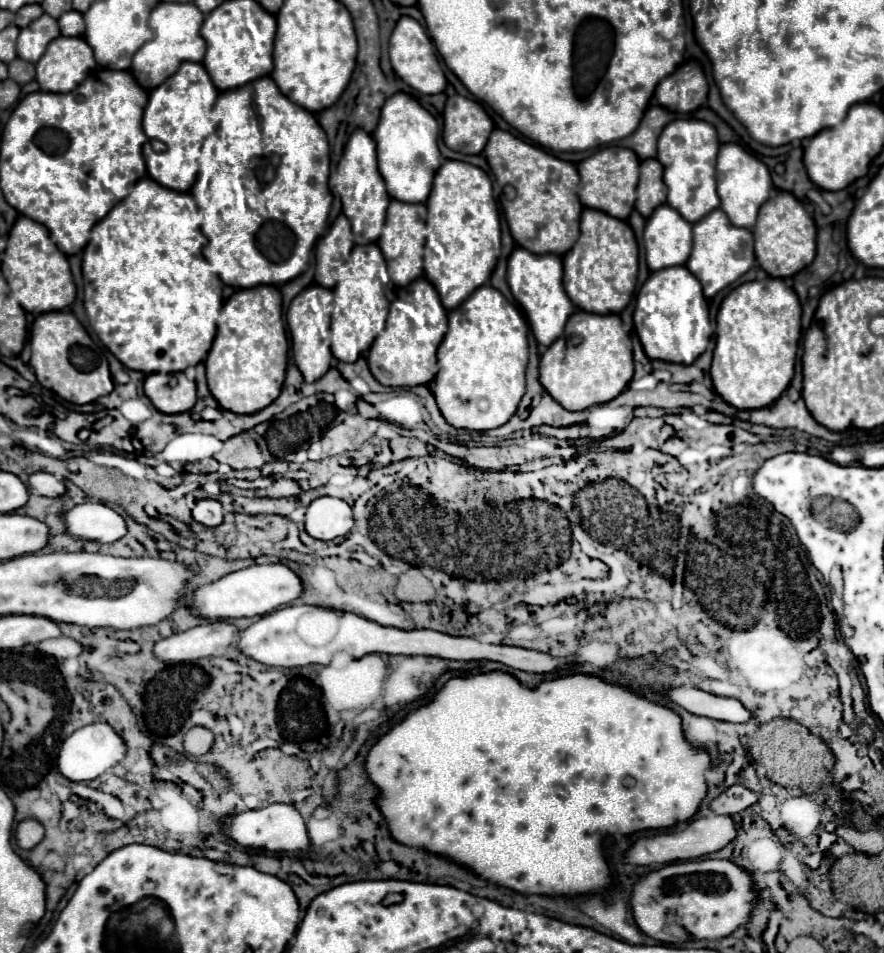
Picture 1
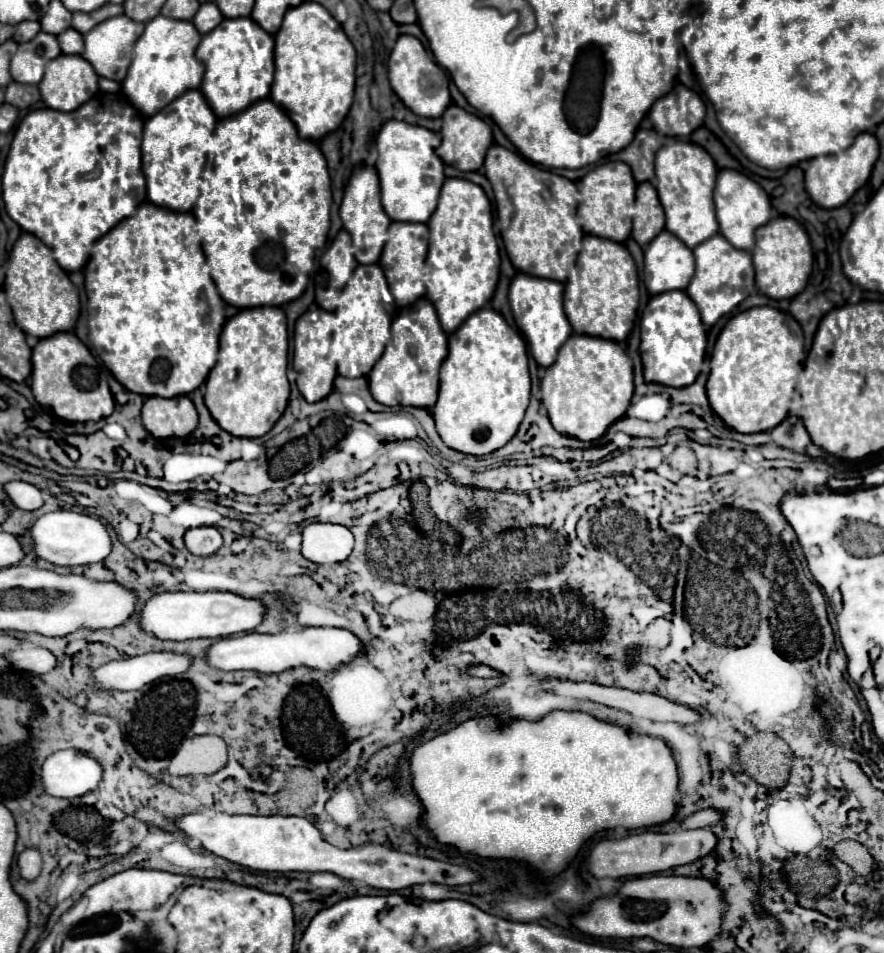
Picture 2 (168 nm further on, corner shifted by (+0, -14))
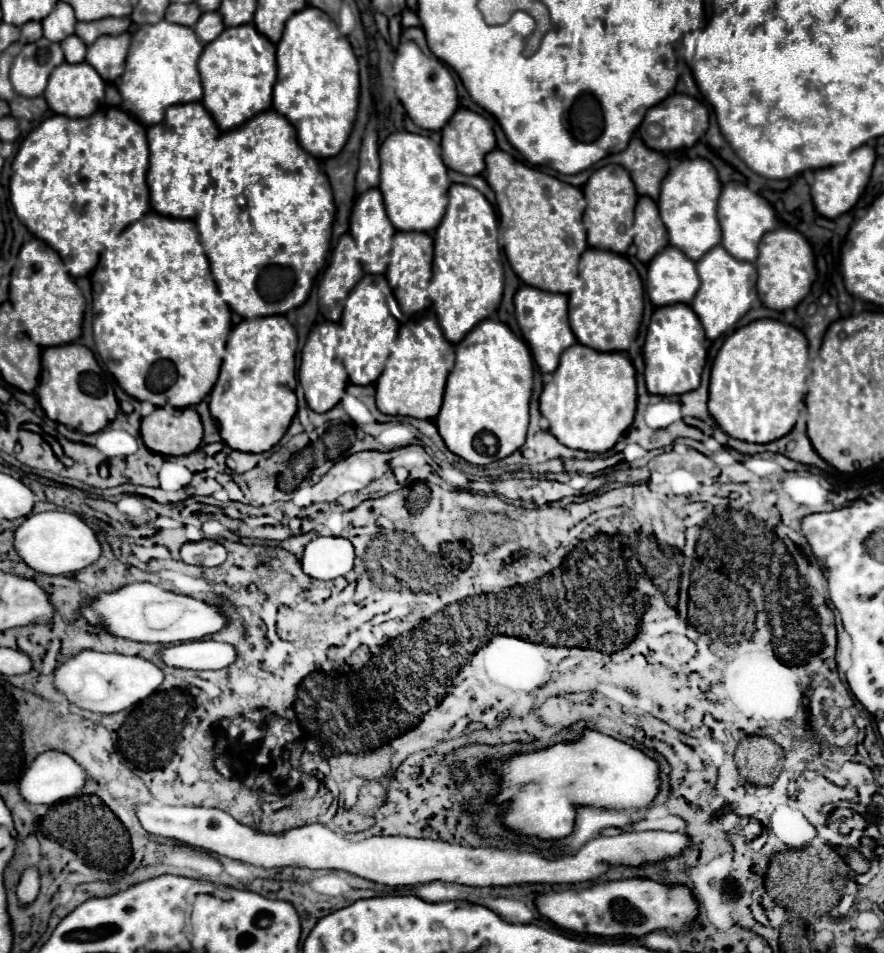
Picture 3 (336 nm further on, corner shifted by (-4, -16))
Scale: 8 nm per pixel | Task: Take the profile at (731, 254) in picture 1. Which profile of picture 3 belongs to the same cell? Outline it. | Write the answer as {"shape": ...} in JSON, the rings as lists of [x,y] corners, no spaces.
{"shape":[[[714,246],[708,250],[698,262],[696,270],[700,276],[700,288],[690,302],[690,308],[698,312],[702,326],[706,330],[706,340],[716,340],[720,334],[728,332],[752,306],[758,298],[756,292],[756,268],[752,262],[742,262],[730,256],[722,246]]]}

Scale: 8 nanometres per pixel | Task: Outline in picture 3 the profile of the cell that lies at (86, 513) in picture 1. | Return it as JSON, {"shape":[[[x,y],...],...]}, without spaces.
{"shape":[[[42,512],[30,514],[22,526],[18,526],[14,534],[14,544],[20,558],[34,570],[44,574],[68,574],[78,572],[90,564],[94,564],[100,554],[102,546],[98,542],[96,532],[76,514],[72,512]]]}

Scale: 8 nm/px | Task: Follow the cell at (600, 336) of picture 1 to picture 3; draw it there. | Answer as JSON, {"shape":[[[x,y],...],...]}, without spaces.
{"shape":[[[580,342],[570,346],[562,356],[552,380],[540,394],[540,412],[550,422],[550,432],[568,448],[580,448],[586,452],[610,450],[630,428],[636,412],[636,378],[634,366],[622,352],[598,352]]]}

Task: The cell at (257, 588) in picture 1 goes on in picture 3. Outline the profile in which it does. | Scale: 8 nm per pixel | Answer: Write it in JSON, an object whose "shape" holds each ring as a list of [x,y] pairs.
{"shape":[[[134,582],[110,594],[98,594],[94,602],[82,610],[82,616],[90,624],[104,626],[108,632],[120,638],[162,644],[202,640],[204,636],[216,634],[228,626],[228,618],[218,606],[190,596],[174,594],[162,586],[148,582]]]}

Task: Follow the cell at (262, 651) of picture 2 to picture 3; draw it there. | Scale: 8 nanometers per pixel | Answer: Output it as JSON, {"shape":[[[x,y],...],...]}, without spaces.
{"shape":[[[214,640],[182,642],[162,650],[160,654],[168,666],[188,670],[220,670],[232,666],[238,660],[238,652],[232,644]]]}

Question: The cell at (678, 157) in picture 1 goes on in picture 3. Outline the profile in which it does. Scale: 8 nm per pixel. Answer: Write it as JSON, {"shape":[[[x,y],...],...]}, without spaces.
{"shape":[[[682,158],[680,164],[668,170],[666,178],[662,180],[662,188],[658,196],[660,216],[668,228],[670,244],[686,252],[690,260],[700,260],[710,248],[720,244],[722,230],[716,218],[716,202],[718,202],[720,190],[722,190],[722,184],[718,180],[718,174],[714,166],[704,158],[694,158],[694,160]]]}

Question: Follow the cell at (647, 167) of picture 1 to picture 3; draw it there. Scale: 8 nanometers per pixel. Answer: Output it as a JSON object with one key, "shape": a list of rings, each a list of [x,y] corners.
{"shape":[[[640,196],[636,206],[634,220],[634,244],[638,248],[636,256],[640,262],[654,258],[654,252],[660,252],[668,244],[668,232],[662,224],[656,202],[650,196]]]}

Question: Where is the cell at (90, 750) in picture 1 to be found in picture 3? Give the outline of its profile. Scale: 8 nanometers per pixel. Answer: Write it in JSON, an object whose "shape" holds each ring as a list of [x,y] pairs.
{"shape":[[[44,752],[24,772],[24,776],[20,780],[20,794],[30,804],[54,804],[54,802],[80,794],[84,790],[84,786],[86,786],[86,772],[72,756],[68,756],[64,752]]]}

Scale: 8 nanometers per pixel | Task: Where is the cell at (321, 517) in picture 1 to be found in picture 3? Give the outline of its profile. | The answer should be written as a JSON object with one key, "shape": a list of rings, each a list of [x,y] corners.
{"shape":[[[316,536],[306,544],[302,568],[318,580],[334,580],[354,566],[354,546],[342,536]]]}

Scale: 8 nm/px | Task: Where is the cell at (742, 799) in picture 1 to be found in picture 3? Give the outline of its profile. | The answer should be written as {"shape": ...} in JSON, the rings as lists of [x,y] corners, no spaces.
{"shape":[[[664,816],[664,818],[644,818],[634,822],[630,828],[618,830],[618,828],[608,828],[604,830],[604,834],[614,836],[616,832],[626,832],[626,830],[668,830],[668,832],[684,832],[686,830],[686,822],[678,816]]]}

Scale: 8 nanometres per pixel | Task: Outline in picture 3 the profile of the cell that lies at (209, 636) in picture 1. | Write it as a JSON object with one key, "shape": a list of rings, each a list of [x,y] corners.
{"shape":[[[84,650],[70,662],[62,664],[54,672],[56,688],[76,706],[102,714],[116,714],[124,708],[132,708],[158,690],[164,672],[156,664],[138,658],[138,656],[122,656],[122,654],[102,654],[94,650]]]}

